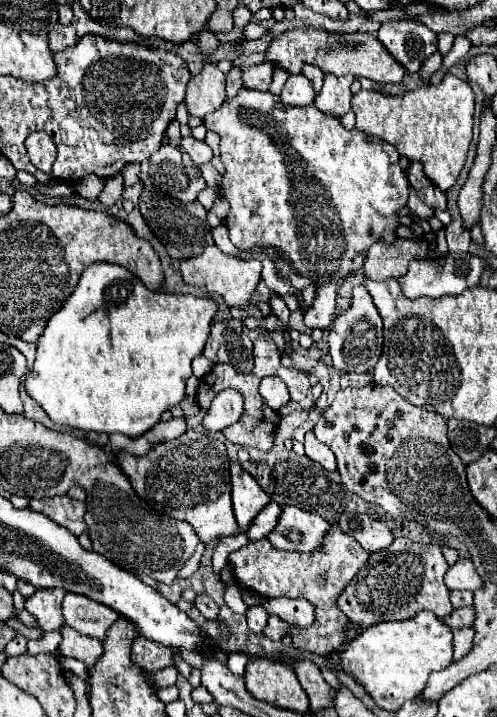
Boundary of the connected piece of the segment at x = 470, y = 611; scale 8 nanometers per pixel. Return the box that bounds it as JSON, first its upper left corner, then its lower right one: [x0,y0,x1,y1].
[446,607,474,627]

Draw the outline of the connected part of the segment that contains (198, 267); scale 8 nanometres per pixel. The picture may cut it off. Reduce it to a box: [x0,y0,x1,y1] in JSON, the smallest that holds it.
[180,245,262,309]

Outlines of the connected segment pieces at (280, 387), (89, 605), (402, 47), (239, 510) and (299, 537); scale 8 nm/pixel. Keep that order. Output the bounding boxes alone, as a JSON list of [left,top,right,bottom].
[[260,377,290,409],[62,593,118,639],[378,19,436,73],[230,463,272,531],[268,505,332,553]]

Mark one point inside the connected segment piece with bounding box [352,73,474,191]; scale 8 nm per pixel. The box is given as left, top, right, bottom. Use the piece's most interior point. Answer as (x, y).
(433, 125)

